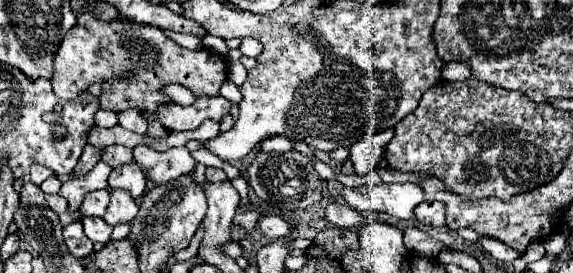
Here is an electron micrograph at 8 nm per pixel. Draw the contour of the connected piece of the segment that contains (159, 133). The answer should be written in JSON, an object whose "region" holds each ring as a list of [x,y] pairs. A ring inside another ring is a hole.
{"region":[[[144,111],[146,113],[146,121],[148,121],[148,131],[146,131],[146,137],[150,141],[156,141],[156,139],[164,139],[168,135],[168,131],[158,123],[156,115],[150,113],[150,111]]]}

